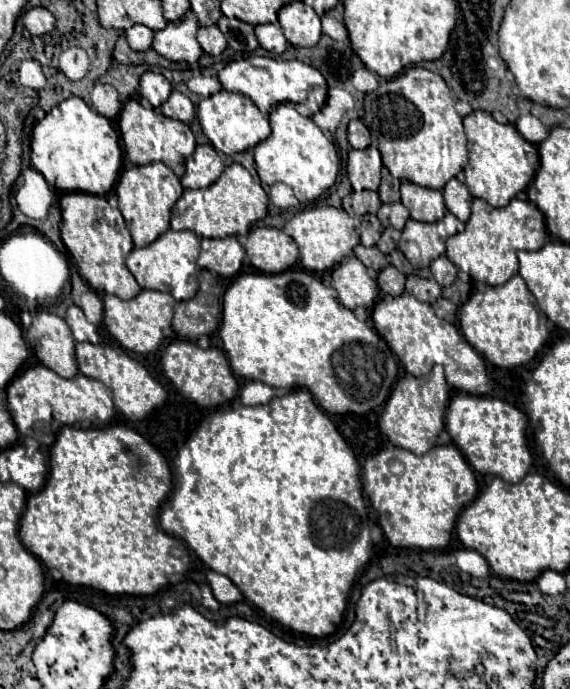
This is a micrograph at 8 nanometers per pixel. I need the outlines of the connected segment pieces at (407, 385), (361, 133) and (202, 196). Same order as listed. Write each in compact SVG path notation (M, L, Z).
M435 366L431 374L423 378L405 376L395 384L385 404L379 418L379 428L395 446L411 450L415 454L423 454L435 446L437 436L443 430L447 404L449 404L449 386L445 382L443 366Z
M361 120L349 122L347 138L353 148L367 148L371 143L370 131L365 128Z
M231 164L223 170L219 180L207 188L183 190L181 198L171 210L173 230L193 230L199 238L225 238L247 234L253 224L257 224L267 214L269 198L259 182L241 166Z

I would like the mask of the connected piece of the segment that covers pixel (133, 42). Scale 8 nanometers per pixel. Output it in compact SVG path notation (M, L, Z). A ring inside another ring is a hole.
M133 24L129 30L125 30L125 36L127 36L127 42L133 50L141 52L141 50L149 50L151 48L151 42L153 42L153 30L143 26L143 24Z

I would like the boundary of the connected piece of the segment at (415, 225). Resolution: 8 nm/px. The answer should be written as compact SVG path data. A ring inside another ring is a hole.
M451 212L443 216L443 220L425 224L417 220L407 220L399 250L415 268L427 268L435 258L445 254L445 242L449 236L463 230L463 222L459 222Z

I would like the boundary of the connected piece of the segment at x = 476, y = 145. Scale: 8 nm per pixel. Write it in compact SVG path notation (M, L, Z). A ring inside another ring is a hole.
M475 110L473 114L463 118L465 134L467 134L467 150L469 164L465 168L465 184L475 198L483 198L495 208L507 206L517 192L525 190L533 180L535 170L539 166L539 152L535 144L527 142L513 124L499 124L491 112Z

